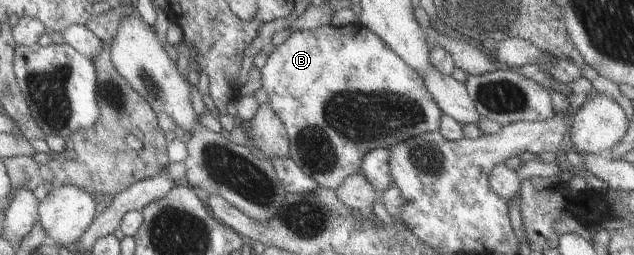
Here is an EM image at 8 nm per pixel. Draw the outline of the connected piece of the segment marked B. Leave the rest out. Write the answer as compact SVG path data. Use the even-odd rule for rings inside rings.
M352 23L345 26L322 25L312 30L300 30L290 33L282 44L275 46L267 55L266 61L262 68L259 69L261 76L261 88L267 96L268 106L272 108L274 114L280 119L286 138L288 139L288 157L292 162L302 170L306 176L310 176L312 180L320 186L320 188L332 189L340 186L340 182L344 182L344 178L356 173L360 168L360 160L364 158L364 154L374 150L375 148L390 148L404 142L406 138L416 138L416 135L424 134L430 131L437 131L442 112L438 110L436 102L430 98L430 95L424 90L424 84L410 66L406 66L400 57L396 56L388 46L384 44L375 34L372 34L365 26Z

